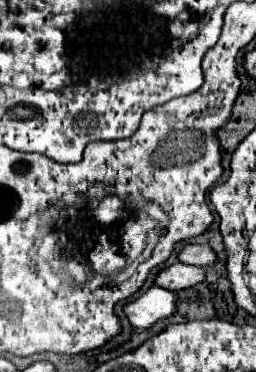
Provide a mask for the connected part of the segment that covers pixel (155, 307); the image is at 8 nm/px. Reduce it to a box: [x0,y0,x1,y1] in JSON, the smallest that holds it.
[124,286,174,328]

